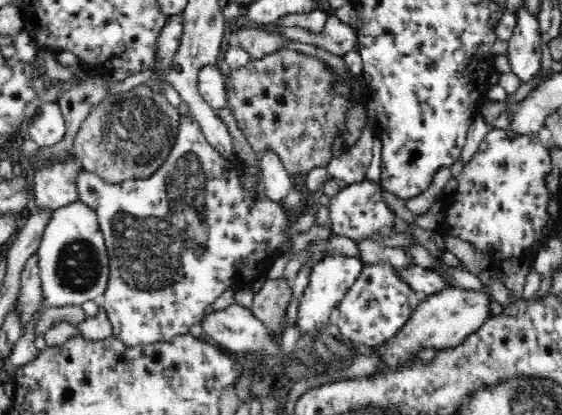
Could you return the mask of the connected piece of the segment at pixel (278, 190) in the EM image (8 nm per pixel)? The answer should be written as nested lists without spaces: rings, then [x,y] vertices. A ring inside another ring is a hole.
[[[265,153],[259,155],[261,168],[261,184],[265,198],[269,201],[282,204],[289,191],[291,191],[291,176],[288,175],[283,164],[280,163],[276,155]]]

